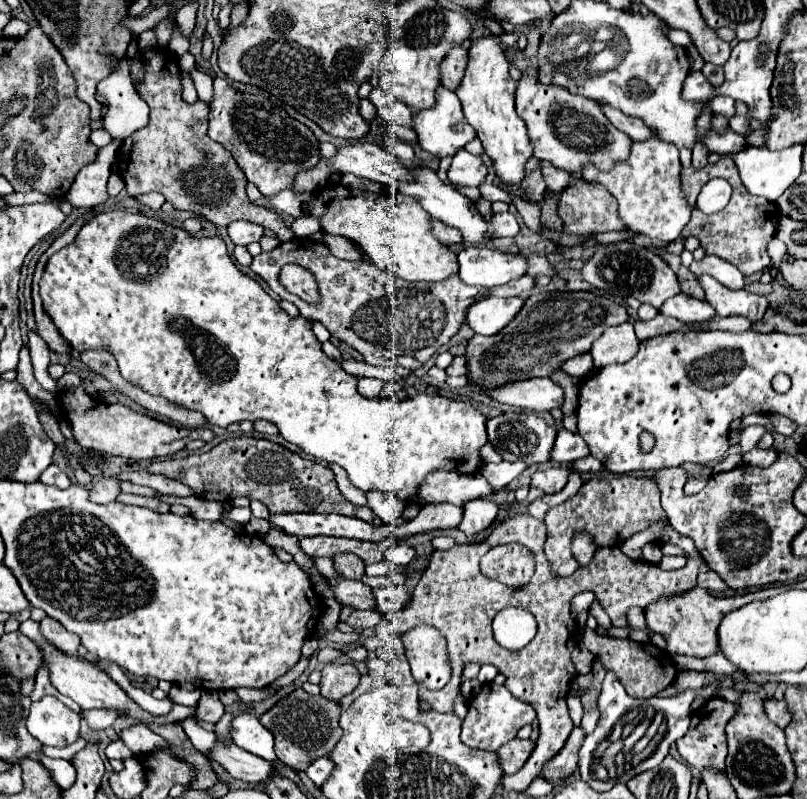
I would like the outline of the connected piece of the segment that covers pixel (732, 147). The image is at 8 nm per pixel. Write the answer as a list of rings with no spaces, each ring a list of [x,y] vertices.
[[[728,128],[728,132],[724,134],[716,134],[716,132],[708,132],[708,136],[702,136],[702,142],[706,144],[706,148],[710,152],[718,152],[718,154],[726,154],[726,152],[740,152],[746,146],[746,140],[736,134],[734,130]]]

